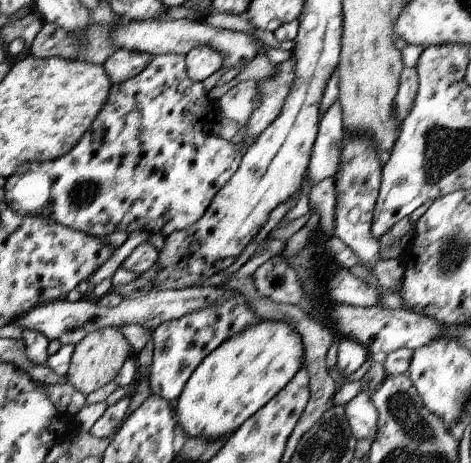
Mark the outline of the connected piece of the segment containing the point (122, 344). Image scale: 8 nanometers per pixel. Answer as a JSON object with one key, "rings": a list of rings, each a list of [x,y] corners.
{"rings":[[[118,327],[94,330],[75,344],[75,354],[71,360],[70,372],[67,373],[68,383],[72,384],[78,392],[88,395],[115,380],[133,351],[131,343]]]}

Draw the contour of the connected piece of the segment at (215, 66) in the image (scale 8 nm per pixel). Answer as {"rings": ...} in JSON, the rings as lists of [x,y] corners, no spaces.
{"rings":[[[197,46],[188,52],[187,73],[192,82],[201,83],[223,66],[223,58],[218,50],[210,46]]]}

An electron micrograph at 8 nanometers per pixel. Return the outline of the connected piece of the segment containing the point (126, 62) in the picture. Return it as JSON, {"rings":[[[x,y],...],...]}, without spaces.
{"rings":[[[117,48],[116,54],[108,58],[103,66],[112,83],[120,86],[142,73],[144,68],[152,62],[152,58],[154,58],[154,55],[146,52]]]}

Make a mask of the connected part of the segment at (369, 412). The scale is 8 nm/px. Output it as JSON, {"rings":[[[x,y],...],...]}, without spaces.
{"rings":[[[358,393],[344,405],[346,418],[357,440],[374,440],[378,432],[378,411],[372,404],[370,394]]]}

